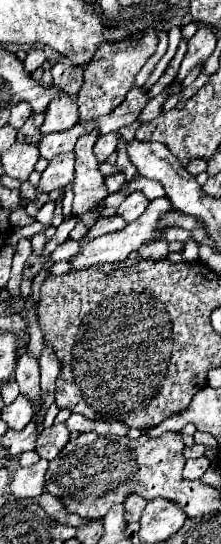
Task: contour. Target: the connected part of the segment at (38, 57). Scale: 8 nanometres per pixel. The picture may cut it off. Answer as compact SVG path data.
M31 49L23 61L23 67L27 73L33 73L35 69L39 69L45 63L45 53L41 49Z

